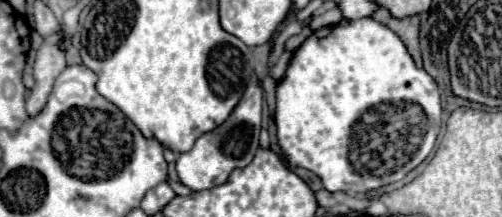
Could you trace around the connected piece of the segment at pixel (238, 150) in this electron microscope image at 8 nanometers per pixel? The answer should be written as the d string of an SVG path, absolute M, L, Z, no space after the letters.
M251 82L239 100L237 108L231 112L231 116L213 132L203 134L195 146L179 154L177 160L177 174L185 186L191 190L211 190L215 186L221 186L227 182L233 170L249 166L259 150L259 132L261 132L261 108L263 108L263 88L261 82Z

